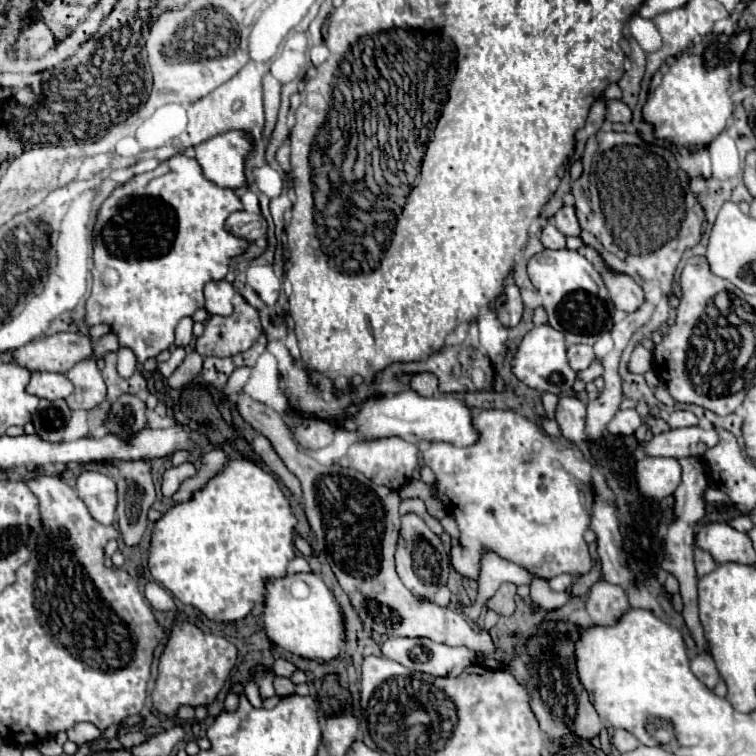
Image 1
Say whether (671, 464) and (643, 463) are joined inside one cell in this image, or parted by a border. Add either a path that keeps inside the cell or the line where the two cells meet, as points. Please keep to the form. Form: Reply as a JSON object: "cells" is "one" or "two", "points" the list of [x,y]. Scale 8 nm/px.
{"cells":"one","points":[[657,465]]}

